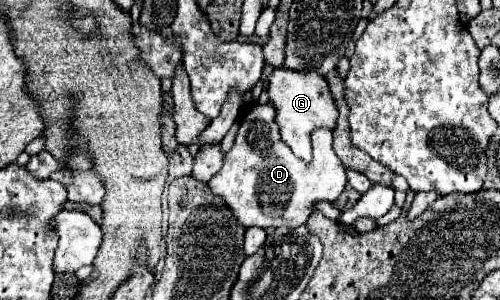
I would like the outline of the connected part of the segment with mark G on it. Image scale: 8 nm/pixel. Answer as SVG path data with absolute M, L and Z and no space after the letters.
M275 68L269 78L269 102L277 110L281 140L293 150L295 156L311 162L311 134L319 128L333 130L339 116L327 80L317 72L293 72L287 68Z

